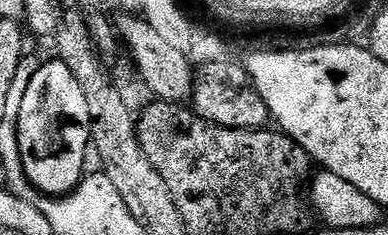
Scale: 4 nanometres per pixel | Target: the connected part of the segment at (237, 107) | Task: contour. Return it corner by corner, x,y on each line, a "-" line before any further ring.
222,60
220,64
203,64
193,75
191,109
203,120
232,130
259,130
268,127
271,115
263,96
253,87
253,78
240,61

